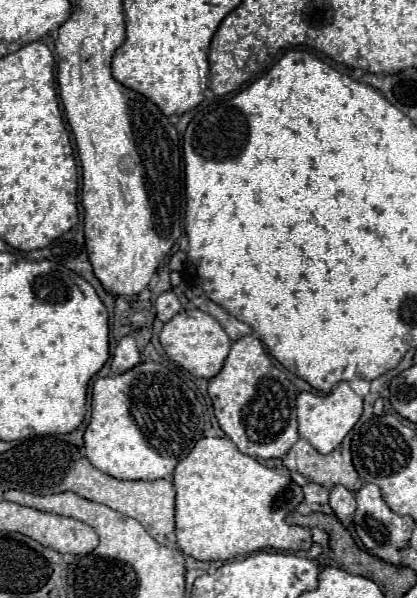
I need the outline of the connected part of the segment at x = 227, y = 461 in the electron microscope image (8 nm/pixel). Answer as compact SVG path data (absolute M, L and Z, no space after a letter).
M200 438L192 452L174 468L174 488L176 540L186 556L230 560L262 548L308 550L312 546L310 528L286 524L288 512L296 510L304 500L302 488L290 476L238 452L230 438Z

